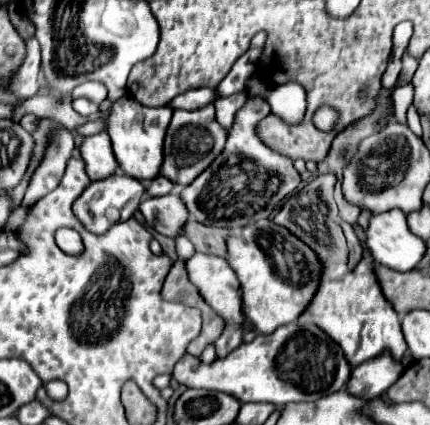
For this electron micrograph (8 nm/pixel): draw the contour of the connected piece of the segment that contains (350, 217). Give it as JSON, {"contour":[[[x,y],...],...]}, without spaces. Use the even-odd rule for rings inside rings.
{"contour":[[[338,181],[335,185],[334,198],[339,208],[340,217],[350,224],[357,223],[361,210],[358,206],[344,199],[341,190],[341,181]]]}

